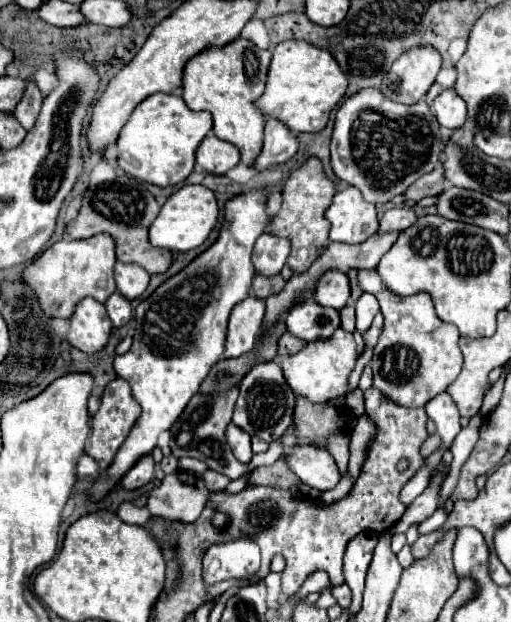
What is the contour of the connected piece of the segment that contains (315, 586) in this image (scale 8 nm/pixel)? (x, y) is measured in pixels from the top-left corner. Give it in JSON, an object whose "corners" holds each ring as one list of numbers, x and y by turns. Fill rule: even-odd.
{"corners":[[315,572,315,574,309,576,309,578,305,580,305,584,299,588,297,598,305,598,309,592,319,592,321,588,327,588,327,586,331,586,329,574,325,574,325,572]]}

